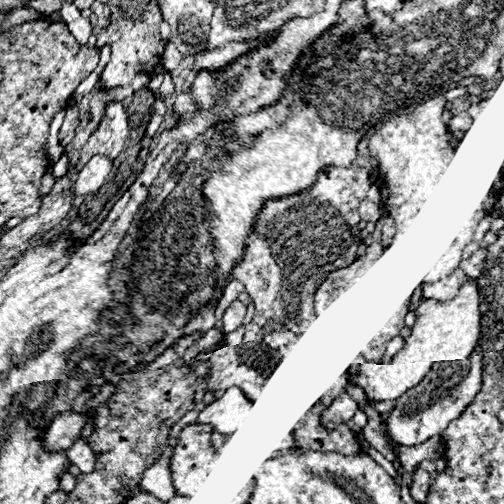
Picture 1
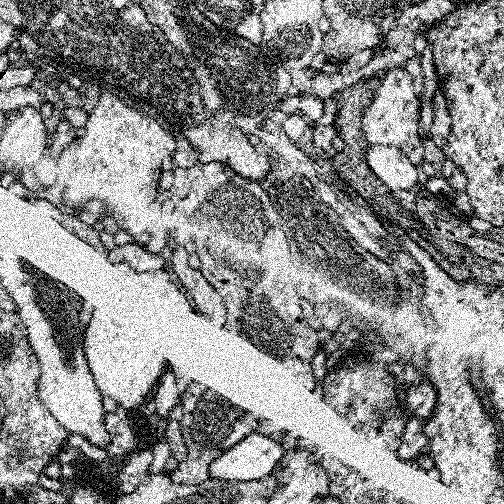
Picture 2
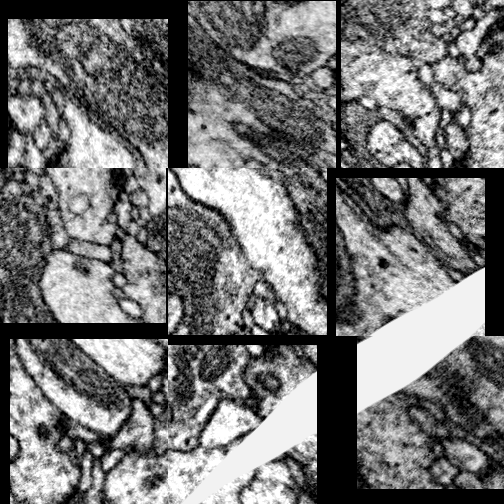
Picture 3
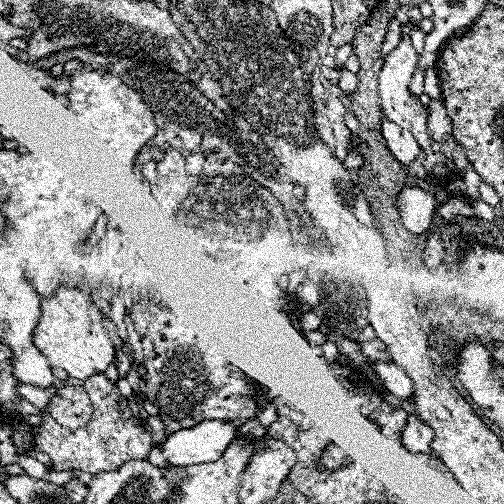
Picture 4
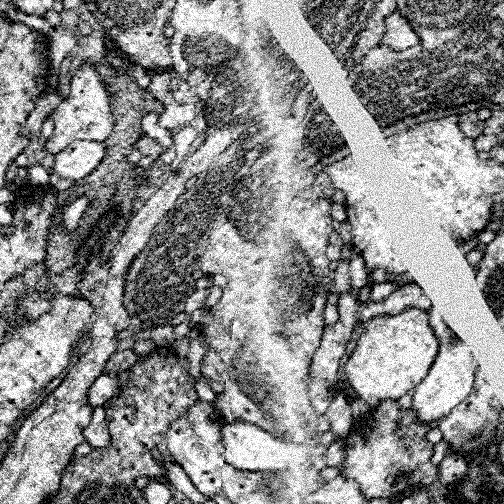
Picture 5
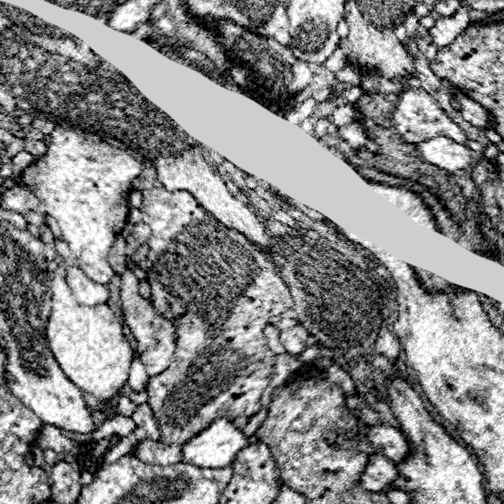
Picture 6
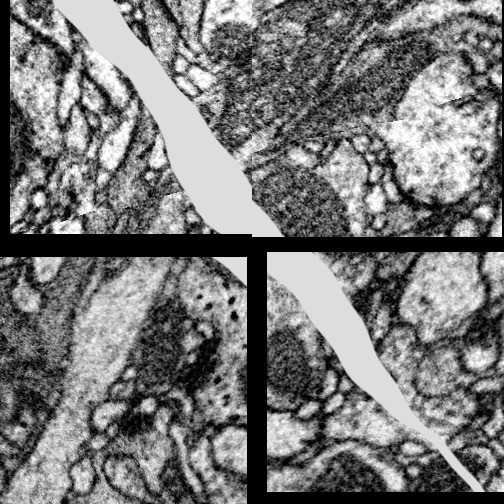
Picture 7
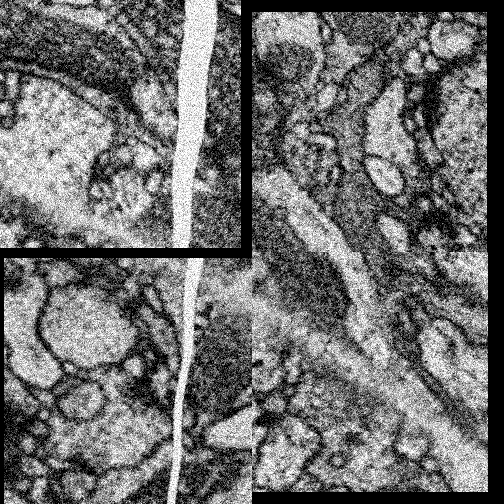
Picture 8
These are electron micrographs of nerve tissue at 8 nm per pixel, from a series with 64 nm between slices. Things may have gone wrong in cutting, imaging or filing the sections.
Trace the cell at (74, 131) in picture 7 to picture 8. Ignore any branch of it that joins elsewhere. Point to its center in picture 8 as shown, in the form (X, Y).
(427, 151)

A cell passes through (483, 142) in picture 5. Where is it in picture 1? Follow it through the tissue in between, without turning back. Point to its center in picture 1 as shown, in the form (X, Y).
(459, 121)

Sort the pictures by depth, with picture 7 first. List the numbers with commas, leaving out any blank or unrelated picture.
7, 4, 8, 5, 2, 6, 1, 3

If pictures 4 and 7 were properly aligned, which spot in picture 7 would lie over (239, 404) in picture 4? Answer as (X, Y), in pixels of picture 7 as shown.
(201, 411)

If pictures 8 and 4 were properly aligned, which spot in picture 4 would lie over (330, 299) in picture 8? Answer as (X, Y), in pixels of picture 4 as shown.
(363, 292)

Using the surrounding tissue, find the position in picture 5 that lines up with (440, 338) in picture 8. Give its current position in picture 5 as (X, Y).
(47, 343)

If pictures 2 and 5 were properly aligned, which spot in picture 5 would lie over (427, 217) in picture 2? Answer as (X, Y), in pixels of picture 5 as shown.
(45, 209)

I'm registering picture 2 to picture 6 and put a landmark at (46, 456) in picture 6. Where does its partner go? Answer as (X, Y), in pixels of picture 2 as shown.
(69, 475)

